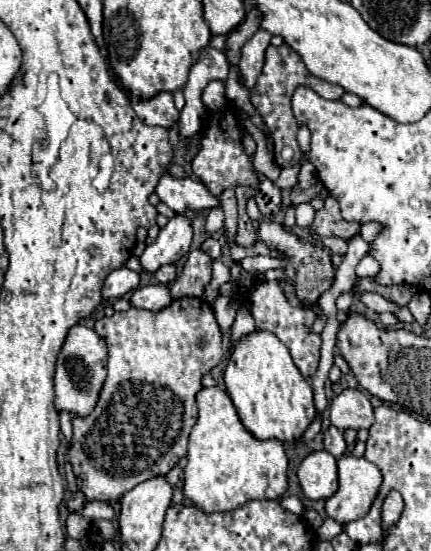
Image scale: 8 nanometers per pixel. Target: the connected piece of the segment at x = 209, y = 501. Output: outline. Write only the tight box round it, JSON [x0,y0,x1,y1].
[185,386,287,512]

